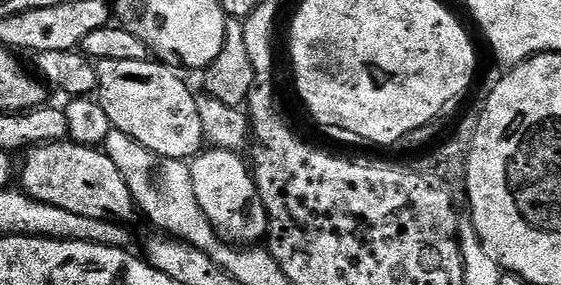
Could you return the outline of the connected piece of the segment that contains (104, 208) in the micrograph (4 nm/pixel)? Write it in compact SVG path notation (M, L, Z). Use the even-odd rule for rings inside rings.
M70 140L37 145L23 154L24 166L18 169L19 188L29 197L47 205L62 207L62 211L71 211L73 215L128 223L132 209L134 213L128 178L125 170L120 170L104 151L91 145L76 145Z

